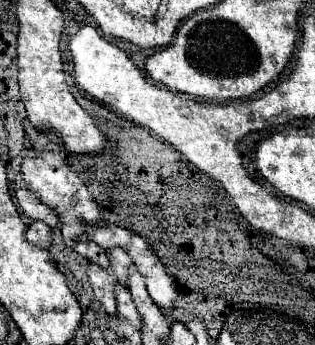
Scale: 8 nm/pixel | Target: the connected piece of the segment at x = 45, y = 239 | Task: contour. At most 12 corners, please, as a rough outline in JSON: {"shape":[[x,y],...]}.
{"shape":[[33,220],[25,238],[49,248],[51,228],[41,220]]}

